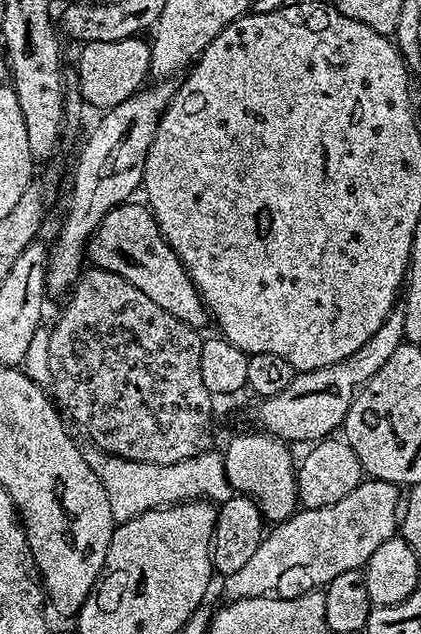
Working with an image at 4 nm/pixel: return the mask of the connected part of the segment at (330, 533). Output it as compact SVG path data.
M367 478L359 483L348 497L340 497L336 505L323 507L307 507L295 510L289 519L275 523L263 534L256 553L243 567L236 569L236 573L225 576L226 591L231 600L255 599L261 595L274 595L282 593L287 587L290 595L303 595L309 591L325 588L340 573L348 573L365 568L366 562L384 545L384 541L395 538L400 527L400 495L398 499L399 484L389 483L383 479Z

